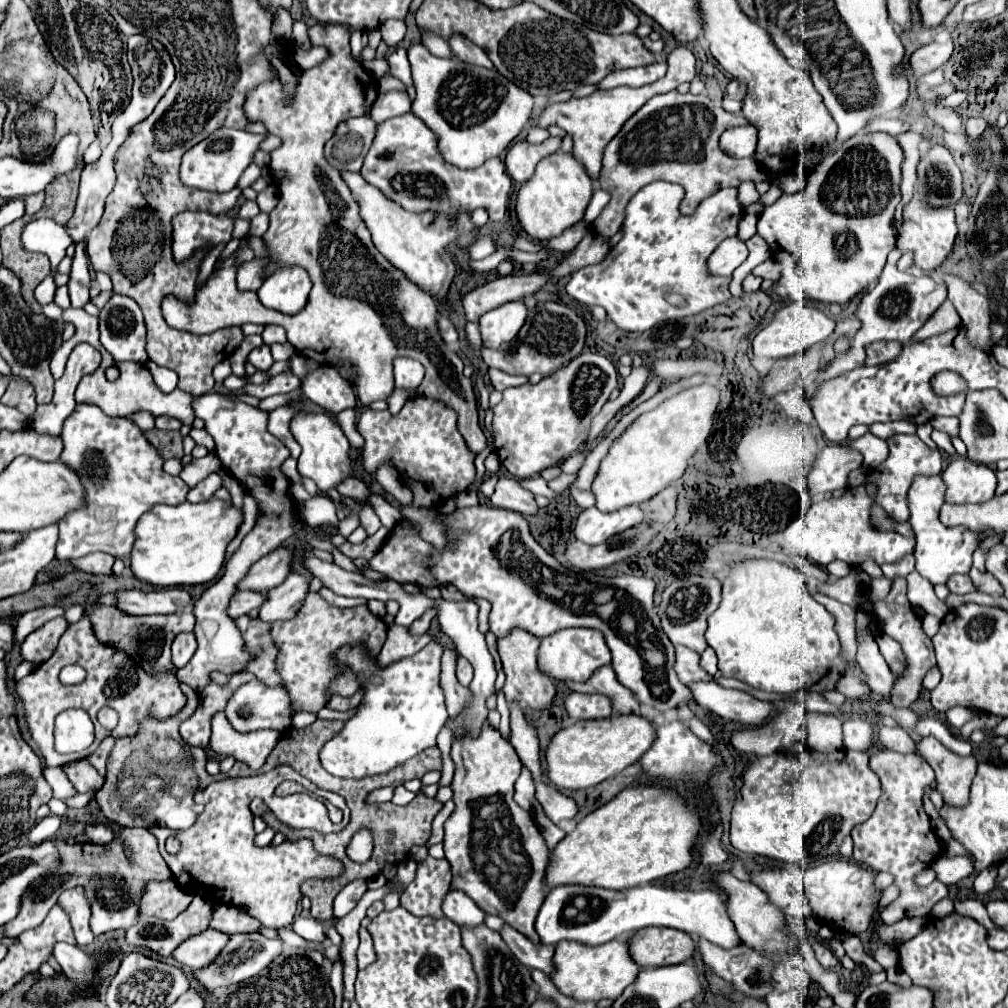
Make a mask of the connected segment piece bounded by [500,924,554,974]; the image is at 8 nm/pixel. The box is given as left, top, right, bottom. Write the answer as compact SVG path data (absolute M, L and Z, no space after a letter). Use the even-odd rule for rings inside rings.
M504 924L500 930L502 940L508 944L508 948L512 950L512 954L528 968L532 970L542 970L544 974L550 974L554 970L554 946L542 946L542 944L534 944L530 942L524 934L520 934L518 930L514 930L512 926Z

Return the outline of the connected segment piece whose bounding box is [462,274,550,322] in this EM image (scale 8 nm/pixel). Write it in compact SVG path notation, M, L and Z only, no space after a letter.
M524 274L524 276L498 276L462 296L462 306L466 310L466 318L470 322L478 322L478 318L506 302L522 300L526 294L534 294L540 290L550 274Z

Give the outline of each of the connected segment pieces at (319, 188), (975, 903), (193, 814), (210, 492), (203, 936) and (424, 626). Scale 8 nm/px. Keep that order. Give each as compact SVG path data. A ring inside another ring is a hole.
M316 24L314 28L308 30L312 46L324 46L330 50L330 58L326 58L322 64L304 70L300 76L300 84L294 94L286 96L282 94L282 84L280 80L260 84L248 94L246 100L246 116L250 122L262 120L266 124L266 130L270 134L276 134L284 140L284 144L272 152L272 162L270 166L274 170L284 170L286 178L278 184L280 192L280 202L278 206L270 212L270 228L264 234L264 240L268 244L268 252L272 256L272 266L270 270L276 270L280 266L304 266L310 270L310 280L312 280L312 290L308 296L306 306L296 312L296 314L282 314L276 310L266 308L256 292L244 292L238 290L234 272L238 270L236 262L236 252L220 262L220 266L214 268L210 278L204 282L204 286L196 288L194 300L190 304L184 304L180 298L174 298L168 294L162 298L162 316L164 320L178 330L194 332L194 334L210 334L226 326L242 326L242 324L280 324L286 328L288 342L306 358L314 358L320 364L336 364L340 360L350 360L354 362L358 370L358 378L350 380L356 388L356 394L362 402L362 406L370 406L374 400L386 400L392 390L394 390L394 374L392 374L392 360L398 356L408 356L418 362L422 362L426 376L424 384L420 384L418 394L424 394L426 398L434 398L440 402L446 402L456 414L458 414L458 430L464 436L468 448L472 452L480 452L486 448L486 436L478 424L478 410L476 410L476 398L472 390L470 378L462 374L462 360L456 352L452 352L440 338L438 334L438 324L436 324L436 302L430 294L422 292L416 284L412 284L402 272L398 272L392 264L386 262L386 258L376 250L370 232L366 224L362 222L358 214L358 202L352 196L350 188L342 180L340 172L332 168L326 158L324 158L324 142L332 138L336 126L348 118L354 116L366 116L370 114L370 108L376 100L376 86L374 78L362 68L360 62L356 62L350 54L350 30L340 26L340 24ZM390 310L394 318L386 314Z
M964 898L964 900L956 900L956 902L954 902L954 906L956 906L956 912L976 918L980 924L984 924L984 926L986 926L986 928L990 928L990 930L994 928L992 920L990 920L990 918L988 918L988 914L986 914L986 906L984 906L984 902L982 902L982 900Z
M180 684L180 688L188 698L188 704L180 714L162 722L148 718L142 722L142 728L134 738L118 738L108 756L106 782L96 794L96 802L102 814L120 826L190 828L190 824L194 824L198 814L202 813L203 807L194 803L193 796L212 784L214 776L210 776L204 768L206 752L182 742L179 727L194 714L194 706L198 706L198 692L186 684ZM188 752L190 766L178 766L180 760L188 758Z
M210 474L208 478L204 478L202 482L198 482L190 492L188 492L188 502L192 502L192 504L198 504L198 502L206 502L206 500L210 500L212 496L214 496L214 492L218 490L218 488L222 488L222 476L220 474Z
M206 928L198 936L190 936L186 942L182 942L174 950L172 958L186 968L204 968L210 962L214 962L214 958L218 956L218 952L226 942L228 942L228 934Z
M430 608L426 614L422 614L422 618L416 618L416 622L410 626L410 632L412 634L424 634L430 626L430 620L436 616L436 610Z

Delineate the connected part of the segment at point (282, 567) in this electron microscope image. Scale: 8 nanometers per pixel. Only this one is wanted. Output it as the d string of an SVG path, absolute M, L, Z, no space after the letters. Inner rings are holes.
M276 548L248 570L248 574L238 582L238 590L264 592L278 586L290 574L290 564L292 548Z

